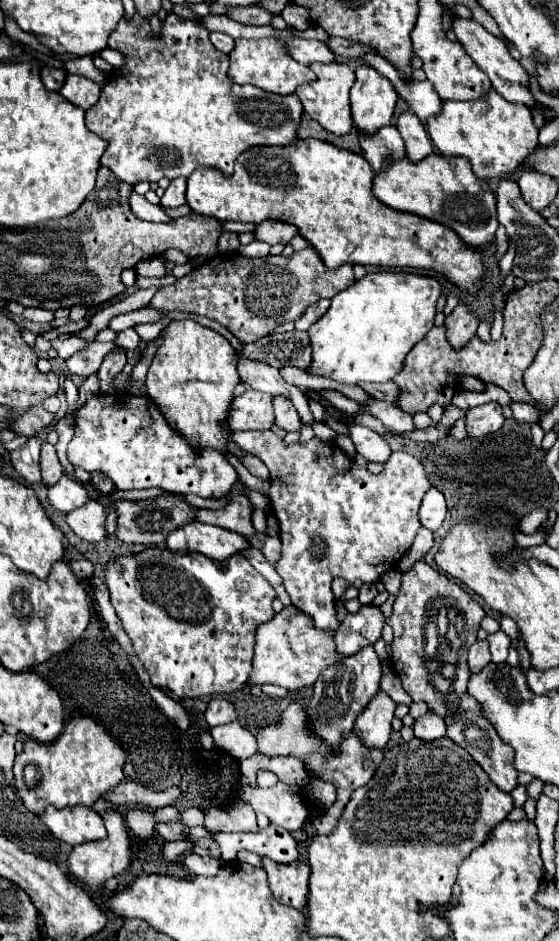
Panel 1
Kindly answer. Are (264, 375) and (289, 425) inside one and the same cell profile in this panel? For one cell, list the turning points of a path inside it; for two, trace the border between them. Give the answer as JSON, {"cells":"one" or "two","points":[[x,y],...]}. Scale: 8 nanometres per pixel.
{"cells":"two","points":[[273,398],[275,396],[281,395],[283,396],[283,398],[289,399],[294,404],[295,410],[298,410],[301,419],[301,424]]}

